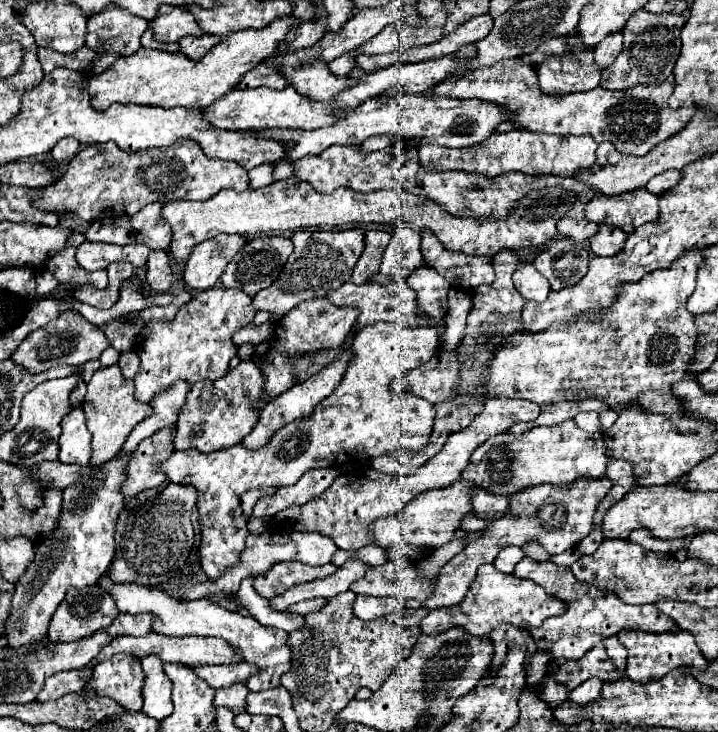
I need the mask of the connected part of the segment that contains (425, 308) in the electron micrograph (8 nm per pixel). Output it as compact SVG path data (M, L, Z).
M419 267L409 279L409 287L417 293L417 309L429 319L441 323L447 313L447 279L441 279L431 267Z

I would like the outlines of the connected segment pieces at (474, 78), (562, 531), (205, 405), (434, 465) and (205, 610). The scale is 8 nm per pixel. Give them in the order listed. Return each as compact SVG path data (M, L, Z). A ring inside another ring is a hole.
M509 59L505 63L497 63L497 67L481 67L471 73L465 73L457 79L449 79L449 83L441 83L433 89L437 97L453 97L453 99L479 99L485 103L501 105L511 113L511 123L519 129L537 131L537 133L557 133L557 135L591 135L597 143L609 141L623 155L645 155L657 143L677 135L689 119L675 119L675 113L667 105L667 97L671 95L673 85L669 81L661 85L637 85L629 91L607 91L603 87L565 95L561 99L553 99L539 89L537 75L525 63L517 63L517 59Z
M603 475L599 479L579 477L565 487L537 485L537 487L529 487L525 491L515 493L511 497L511 509L509 509L509 511L513 511L513 515L503 515L503 517L491 521L491 525L483 531L483 535L479 539L473 539L459 555L455 555L447 565L441 567L435 593L423 603L423 607L441 609L441 607L459 605L477 575L477 567L485 565L485 563L493 563L493 559L497 557L497 551L501 551L507 545L521 547L525 543L525 539L537 539L539 543L543 543L543 547L551 555L573 549L593 529L591 517L595 515L595 507L607 495L607 491L611 487L613 487L613 481L607 475ZM547 505L553 507L551 515L541 515L541 509Z
M241 361L233 371L217 381L195 383L179 413L179 427L175 427L175 449L211 453L241 443L257 423L257 401L261 397L265 397L263 377L253 361Z
M487 399L485 411L473 419L473 423L457 431L457 435L451 435L451 439L445 443L445 447L431 457L425 465L421 465L415 473L411 475L387 475L381 471L375 471L373 467L363 467L355 473L345 473L339 475L333 485L311 499L309 503L297 507L287 507L285 511L277 513L273 519L279 527L285 527L287 531L303 531L303 533L321 533L327 535L335 541L339 549L345 551L357 551L361 547L373 545L373 537L369 535L369 525L377 519L397 515L399 511L405 509L405 505L419 495L421 491L429 489L441 489L447 487L449 483L455 483L461 475L461 471L467 467L467 461L471 453L485 443L491 435L499 435L509 431L511 425L519 421L535 421L539 417L539 405L529 403L527 399Z
M101 577L97 581L117 603L117 609L121 613L151 613L155 617L153 629L161 635L173 635L173 637L185 637L185 635L197 635L197 637L221 637L227 643L231 643L237 651L241 651L243 659L251 665L257 665L261 671L247 681L249 691L265 691L279 687L279 679L285 671L289 671L291 663L291 651L287 647L287 633L273 627L263 627L253 617L243 617L239 613L231 613L209 599L195 599L195 601L179 601L171 595L167 595L161 589L145 587L137 583L111 583L109 577Z

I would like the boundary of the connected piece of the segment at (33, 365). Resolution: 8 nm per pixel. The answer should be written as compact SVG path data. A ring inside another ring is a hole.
M67 311L61 313L59 319L53 319L45 327L39 327L37 331L29 333L21 345L13 351L11 359L15 365L23 367L27 373L41 373L51 367L59 365L83 365L91 359L99 359L99 355L109 347L109 341L105 339L105 333L89 323L85 317L81 317L79 311Z

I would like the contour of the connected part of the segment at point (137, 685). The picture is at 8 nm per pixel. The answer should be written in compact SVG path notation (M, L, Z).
M119 653L95 665L93 677L83 691L95 693L99 697L109 697L127 711L141 711L143 683L145 673L139 659L135 655Z

